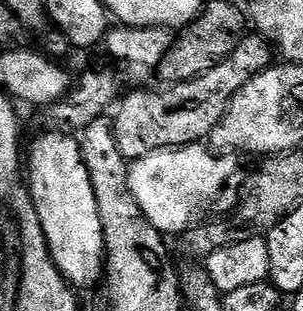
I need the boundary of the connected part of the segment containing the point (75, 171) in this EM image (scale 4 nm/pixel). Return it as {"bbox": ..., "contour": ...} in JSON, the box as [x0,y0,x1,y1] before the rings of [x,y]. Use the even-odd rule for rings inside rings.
{"bbox":[27,133,105,290],"contour":[[[45,133],[33,141],[33,146],[27,149],[27,184],[29,193],[35,203],[35,211],[39,215],[39,223],[43,227],[43,235],[47,239],[49,254],[53,256],[53,262],[57,270],[65,276],[66,281],[73,286],[74,290],[93,289],[102,284],[105,276],[105,244],[103,243],[103,223],[99,219],[99,203],[95,203],[95,187],[91,187],[91,175],[87,175],[87,167],[81,158],[81,143],[76,136],[68,137],[65,133]]]}

